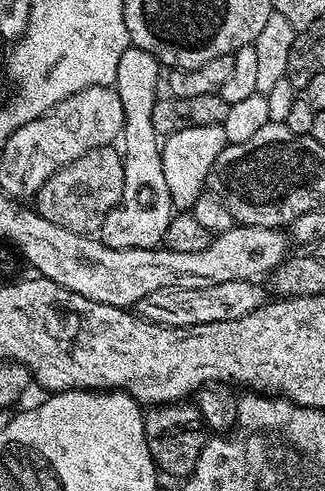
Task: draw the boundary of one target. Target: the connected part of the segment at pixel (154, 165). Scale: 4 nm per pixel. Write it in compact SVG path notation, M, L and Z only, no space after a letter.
M131 45L120 56L114 89L124 108L125 126L120 146L123 153L124 193L116 207L105 216L98 231L102 244L110 249L148 249L159 247L174 215L168 182L165 181L161 141L152 126L152 107L159 97L162 66L156 57Z

